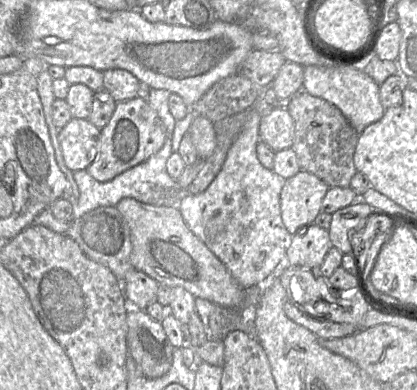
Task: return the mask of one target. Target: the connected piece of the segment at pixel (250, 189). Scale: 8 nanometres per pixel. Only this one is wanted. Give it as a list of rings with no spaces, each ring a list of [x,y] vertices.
[[[260,97],[258,103],[247,111],[246,122],[228,150],[224,164],[214,180],[201,193],[191,194],[185,191],[177,204],[189,229],[219,258],[242,288],[264,285],[275,276],[285,264],[286,252],[292,238],[281,216],[280,194],[286,179],[264,167],[257,157],[261,118]]]

